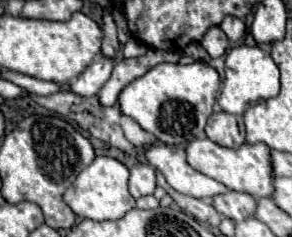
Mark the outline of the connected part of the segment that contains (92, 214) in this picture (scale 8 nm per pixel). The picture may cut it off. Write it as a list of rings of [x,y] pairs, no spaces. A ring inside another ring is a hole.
[[[99,155],[89,167],[81,171],[81,175],[77,175],[75,183],[65,191],[63,199],[77,217],[93,221],[121,219],[127,211],[135,207],[135,199],[129,193],[127,181],[129,181],[129,169],[121,161],[107,155]]]

